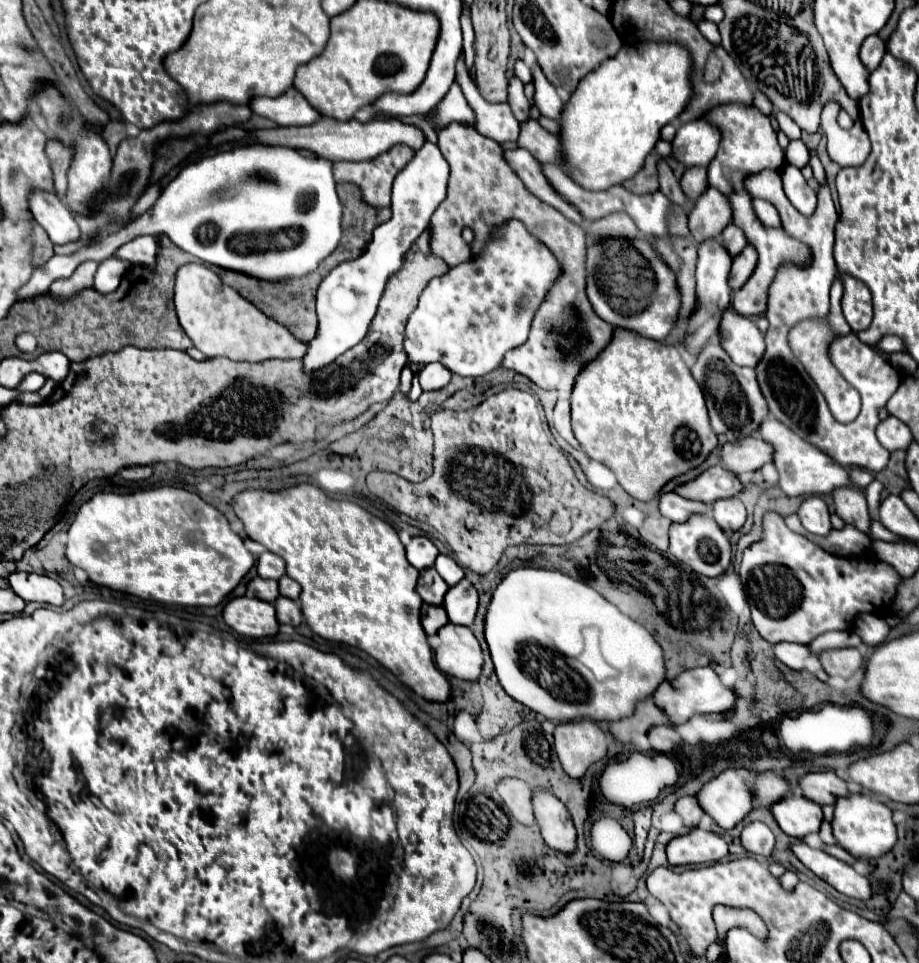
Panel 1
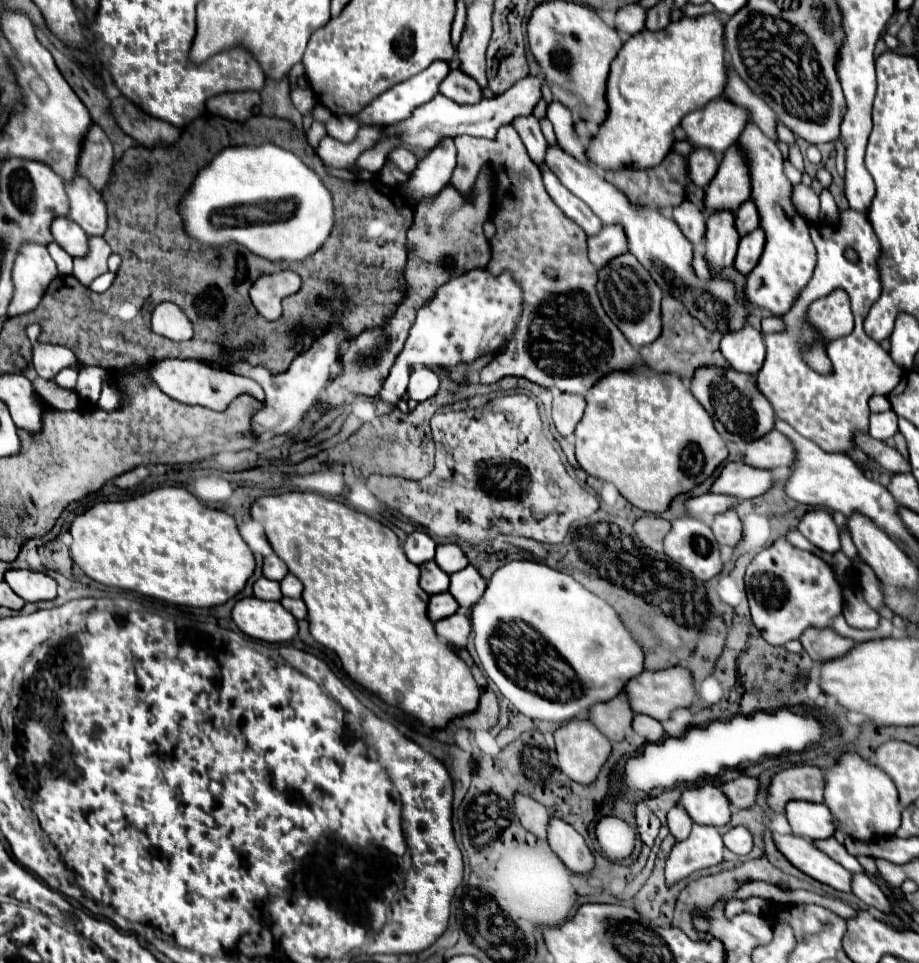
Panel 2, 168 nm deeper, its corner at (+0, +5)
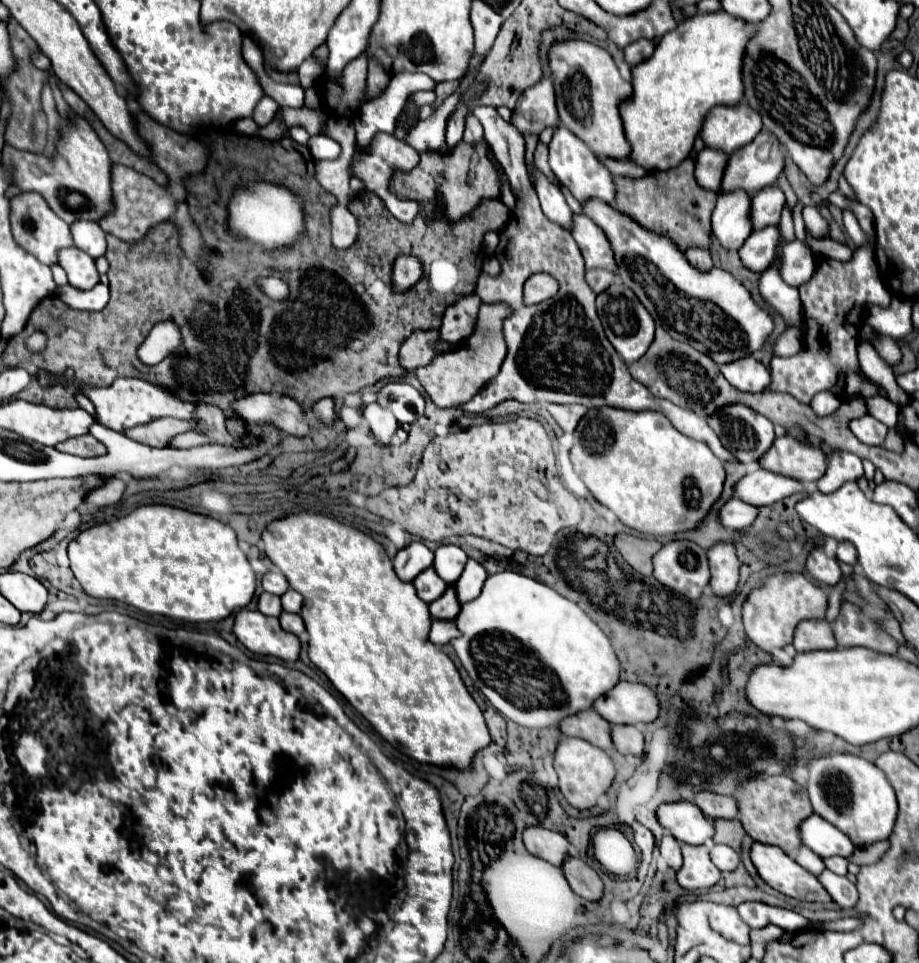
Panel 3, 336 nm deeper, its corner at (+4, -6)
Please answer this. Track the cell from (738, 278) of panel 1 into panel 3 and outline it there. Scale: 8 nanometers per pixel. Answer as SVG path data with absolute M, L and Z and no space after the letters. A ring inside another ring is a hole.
M778 224L764 226L760 230L754 230L752 236L748 236L744 246L740 248L740 258L750 270L764 272L774 262L778 246L780 246Z

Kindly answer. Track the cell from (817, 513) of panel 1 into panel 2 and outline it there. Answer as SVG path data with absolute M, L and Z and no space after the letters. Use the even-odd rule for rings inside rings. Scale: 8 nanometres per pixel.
M812 509L808 511L800 523L798 523L800 533L810 539L818 549L836 553L840 549L840 539L838 539L838 527L832 519L832 515L826 509Z

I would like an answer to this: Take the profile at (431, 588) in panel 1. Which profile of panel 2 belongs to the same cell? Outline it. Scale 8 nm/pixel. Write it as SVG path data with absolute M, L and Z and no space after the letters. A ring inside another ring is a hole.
M426 561L424 565L420 565L420 571L422 571L422 575L420 575L420 587L428 595L436 595L436 593L448 591L450 577L434 561Z

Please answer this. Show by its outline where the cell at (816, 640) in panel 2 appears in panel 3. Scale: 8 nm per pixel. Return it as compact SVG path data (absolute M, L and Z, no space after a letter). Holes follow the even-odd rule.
M804 620L796 626L794 648L798 652L808 650L834 650L836 640L828 620Z

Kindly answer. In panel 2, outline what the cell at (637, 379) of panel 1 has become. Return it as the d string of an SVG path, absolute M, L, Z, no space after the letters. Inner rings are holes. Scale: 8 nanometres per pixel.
M644 363L632 369L616 369L596 381L584 399L586 411L574 431L580 467L598 479L614 483L618 491L642 511L662 513L674 495L700 485L728 455L726 443L714 429L712 417L676 373L652 373Z

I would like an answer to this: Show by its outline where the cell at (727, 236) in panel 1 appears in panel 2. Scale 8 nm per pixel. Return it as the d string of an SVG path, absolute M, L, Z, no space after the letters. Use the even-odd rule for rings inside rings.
M752 201L742 203L740 209L736 211L736 231L738 231L740 235L746 235L746 233L750 233L752 229L756 229L758 223L760 223L760 219L758 219L758 211L756 211L754 203L752 203Z

